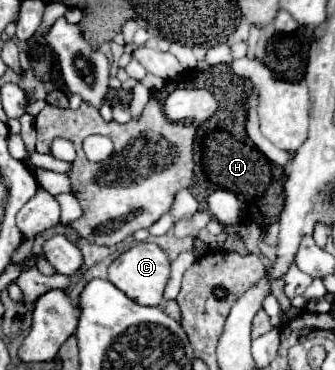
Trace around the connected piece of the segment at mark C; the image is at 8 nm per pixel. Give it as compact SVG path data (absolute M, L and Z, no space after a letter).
M147 241L135 245L129 251L125 251L123 255L119 255L109 267L109 281L115 287L119 287L121 291L125 291L125 295L129 295L129 299L133 299L135 303L141 303L141 305L161 305L169 275L171 275L171 261L167 257L167 253L159 245L147 243Z

